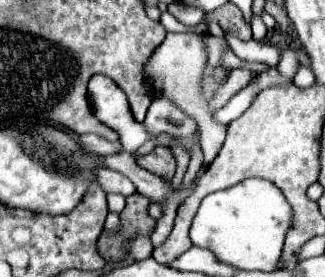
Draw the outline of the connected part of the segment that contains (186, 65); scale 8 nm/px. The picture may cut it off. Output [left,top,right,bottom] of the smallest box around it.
[145,33,225,167]

